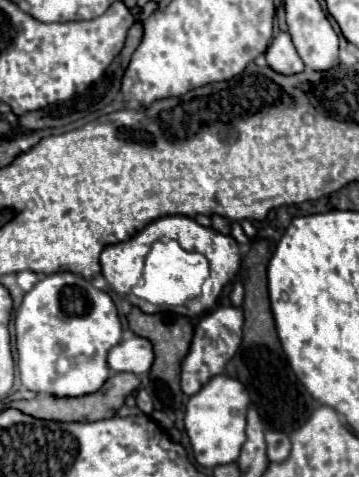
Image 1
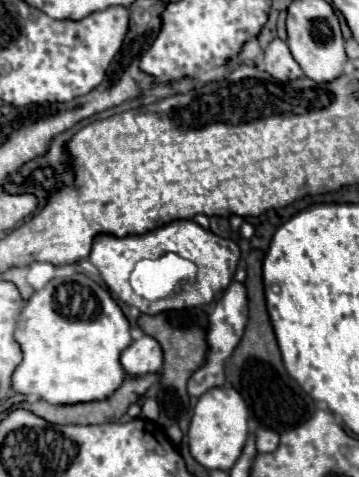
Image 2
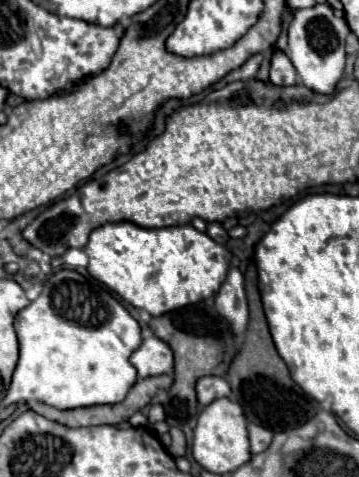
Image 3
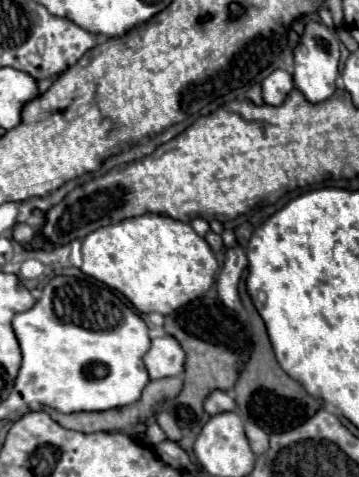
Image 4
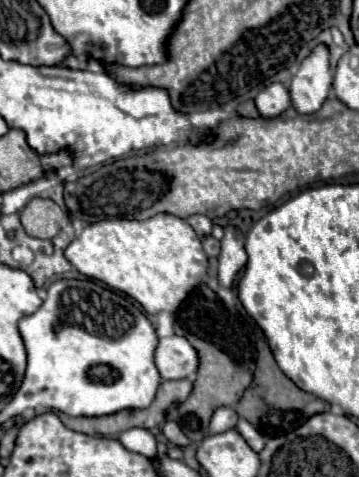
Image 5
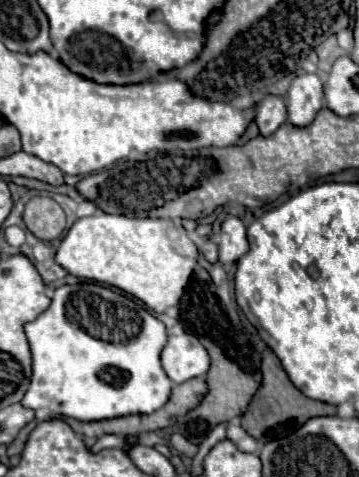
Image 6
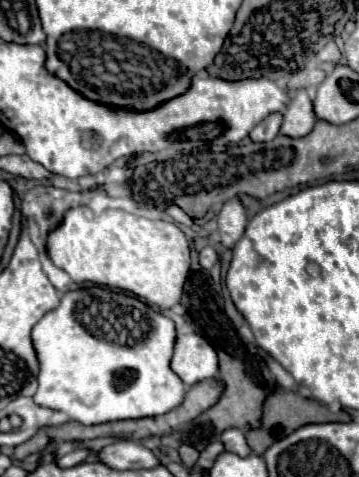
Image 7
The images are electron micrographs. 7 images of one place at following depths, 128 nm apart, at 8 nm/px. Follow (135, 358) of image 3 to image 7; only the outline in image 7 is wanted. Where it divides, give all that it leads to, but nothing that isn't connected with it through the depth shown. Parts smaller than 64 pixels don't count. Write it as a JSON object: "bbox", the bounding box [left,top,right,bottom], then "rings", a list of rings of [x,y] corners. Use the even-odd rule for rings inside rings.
{"bbox":[170,334,218,386],"rings":[[[198,334],[178,336],[174,354],[170,360],[172,372],[178,374],[178,378],[192,386],[200,380],[212,378],[218,374],[218,360],[214,348]]]}

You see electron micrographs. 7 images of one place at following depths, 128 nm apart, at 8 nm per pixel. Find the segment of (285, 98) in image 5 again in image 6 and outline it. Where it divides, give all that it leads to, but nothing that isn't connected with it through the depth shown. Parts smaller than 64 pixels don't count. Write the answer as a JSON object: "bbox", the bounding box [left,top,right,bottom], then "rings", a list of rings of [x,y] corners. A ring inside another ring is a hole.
{"bbox":[256,94,286,136],"rings":[[[268,94],[256,104],[256,122],[262,136],[270,136],[280,124],[286,122],[286,104],[282,96]]]}

